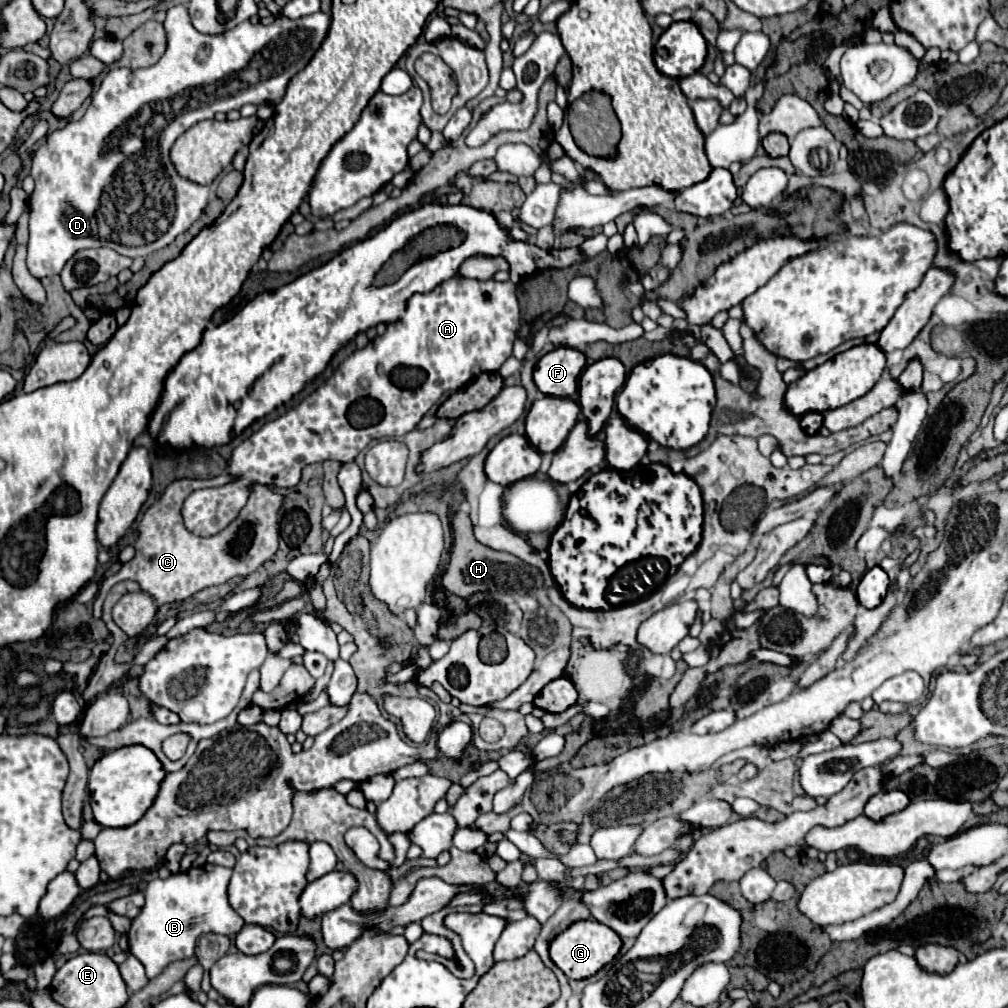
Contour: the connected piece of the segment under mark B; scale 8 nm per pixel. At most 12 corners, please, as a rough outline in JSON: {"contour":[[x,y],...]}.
{"contour":[[204,863],[146,885],[128,931],[148,979],[234,937],[232,869]]}

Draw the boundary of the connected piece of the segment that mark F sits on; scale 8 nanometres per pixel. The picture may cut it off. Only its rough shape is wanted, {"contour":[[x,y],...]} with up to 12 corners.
{"contour":[[556,347],[534,369],[536,387],[574,397],[586,355]]}

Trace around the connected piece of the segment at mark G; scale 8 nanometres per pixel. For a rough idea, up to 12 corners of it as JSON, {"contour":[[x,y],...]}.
{"contour":[[594,919],[572,923],[550,945],[566,977],[588,979],[622,939]]}

